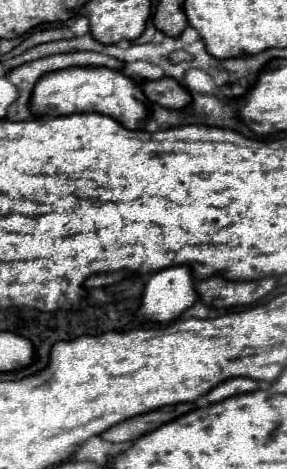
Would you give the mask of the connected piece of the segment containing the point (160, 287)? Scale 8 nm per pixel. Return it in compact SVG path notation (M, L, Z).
M173 266L151 274L143 290L139 314L153 322L177 320L197 302L195 280L189 266Z

